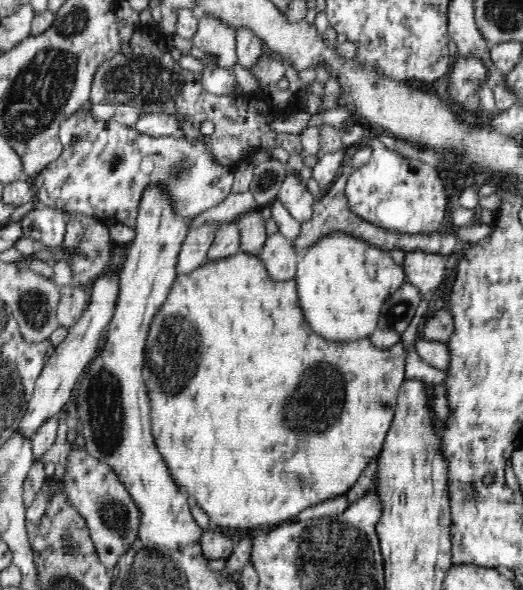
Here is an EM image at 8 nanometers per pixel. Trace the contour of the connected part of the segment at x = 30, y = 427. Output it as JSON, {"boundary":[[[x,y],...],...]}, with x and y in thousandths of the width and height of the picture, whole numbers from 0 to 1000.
{"boundary":[[[231,454],[218,458],[214,464],[195,464],[174,478],[172,510],[157,537],[132,556],[130,569],[105,588],[90,619],[78,627],[71,641],[61,671],[54,680],[50,702],[38,710],[31,732],[46,742],[59,739],[92,714],[92,708],[109,705],[134,681],[138,661],[157,644],[161,625],[184,607],[184,593],[195,573],[195,563],[203,559],[222,525],[224,498],[228,493],[228,461]]]}

